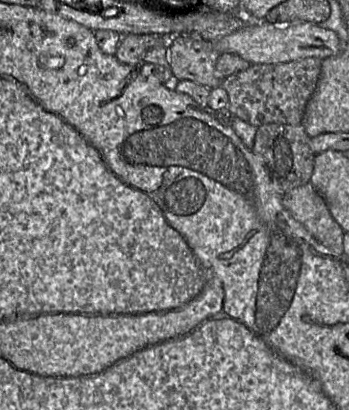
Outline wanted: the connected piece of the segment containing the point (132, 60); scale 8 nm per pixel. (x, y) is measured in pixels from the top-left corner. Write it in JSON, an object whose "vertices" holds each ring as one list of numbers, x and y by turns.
{"vertices":[[127,34,122,35,115,57,123,64,139,66,143,63,145,52,158,44,168,44,174,36,156,34]]}

